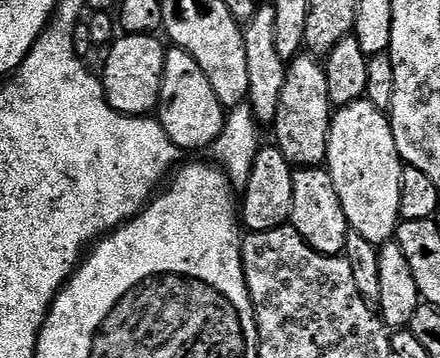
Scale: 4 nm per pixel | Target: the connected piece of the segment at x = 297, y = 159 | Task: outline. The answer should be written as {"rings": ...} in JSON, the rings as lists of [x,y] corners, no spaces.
{"rings":[[[300,55],[293,58],[286,66],[280,105],[277,107],[276,119],[273,124],[273,130],[275,130],[273,145],[281,151],[281,155],[292,167],[314,169],[322,166],[327,160],[327,144],[329,143],[332,116],[333,106],[329,99],[329,83],[325,79],[324,66],[311,55]]]}

